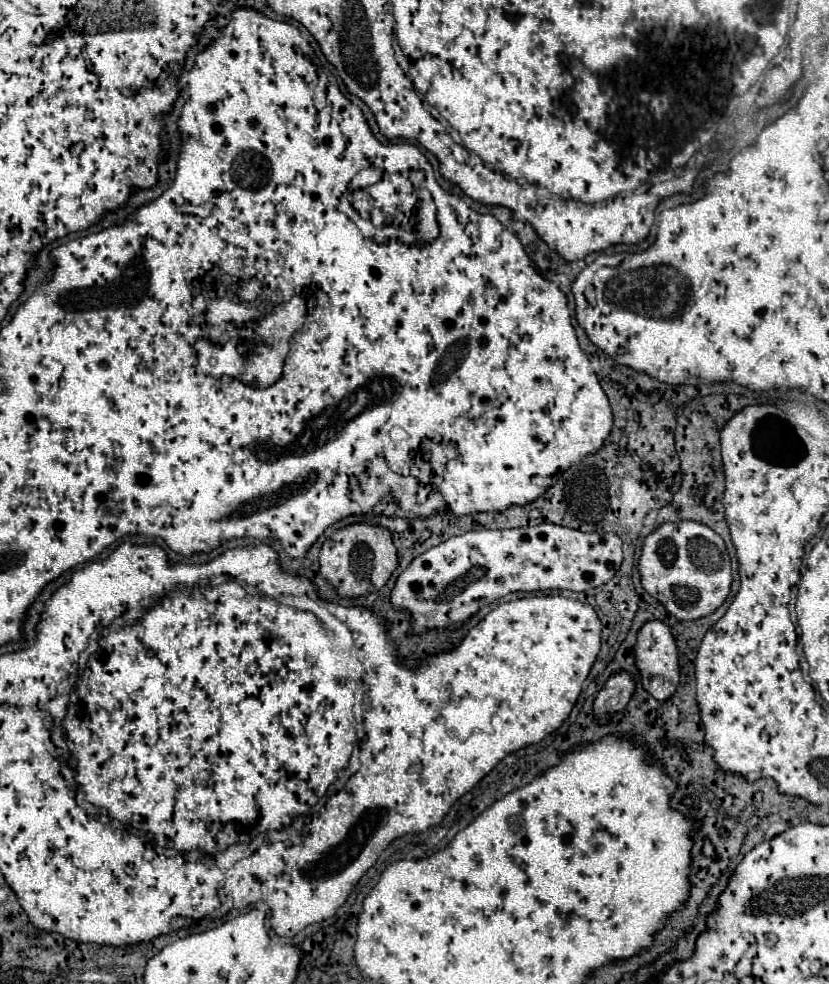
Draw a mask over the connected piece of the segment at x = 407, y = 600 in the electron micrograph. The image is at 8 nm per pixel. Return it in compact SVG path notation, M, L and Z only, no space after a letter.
M541 524L531 528L511 528L511 530L471 530L463 536L449 538L439 546L417 556L397 578L395 590L391 592L391 604L399 610L409 610L413 618L413 630L425 632L431 628L451 626L453 622L463 622L475 614L481 606L495 602L511 592L537 592L537 590L571 590L583 592L589 588L603 586L609 582L623 560L621 538L617 534L585 534L555 524Z

